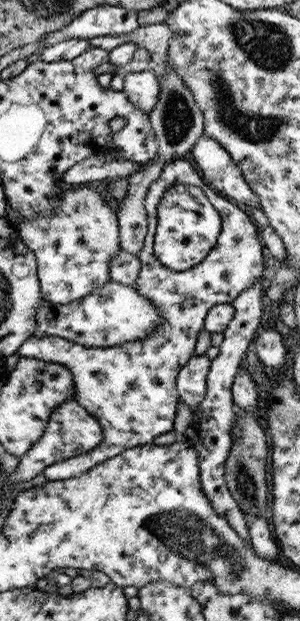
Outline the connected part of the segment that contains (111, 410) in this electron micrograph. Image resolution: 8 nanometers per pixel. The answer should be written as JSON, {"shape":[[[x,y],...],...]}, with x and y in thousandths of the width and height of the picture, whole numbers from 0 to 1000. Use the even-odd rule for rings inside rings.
{"shape":[[[597,254],[553,261],[540,271],[533,287],[513,291],[483,317],[483,335],[490,340],[490,377],[480,385],[480,399],[460,406],[470,432],[460,449],[443,461],[460,472],[490,478],[537,504],[537,520],[523,523],[517,533],[480,546],[457,546],[413,556],[380,559],[280,559],[243,549],[227,549],[187,541],[143,541],[140,544],[103,543],[67,559],[60,570],[70,575],[120,575],[140,581],[180,581],[200,588],[220,588],[247,602],[253,617],[250,644],[337,684],[343,709],[313,720],[310,725],[270,729],[253,736],[187,744],[143,755],[143,762],[160,773],[207,775],[253,768],[270,762],[290,760],[317,749],[343,747],[370,736],[423,723],[450,721],[480,715],[500,715],[540,697],[577,692],[580,673],[590,660],[593,604],[633,581],[647,570],[647,556],[660,536],[683,528],[690,504],[703,496],[727,490],[770,490],[793,481],[797,475],[833,465],[857,451],[867,451],[880,440],[880,420],[873,420],[873,391],[860,388],[860,372],[853,362],[833,356],[833,349],[793,333],[793,329],[767,327],[760,320],[733,317],[707,301],[693,301],[673,288],[667,279],[640,269],[647,262],[627,262],[627,254]],[[583,295],[627,296],[667,303],[700,327],[720,335],[737,349],[737,374],[713,401],[693,407],[660,427],[620,436],[553,433],[507,404],[507,388],[520,375],[520,333],[533,327],[533,317],[547,308]]]}

